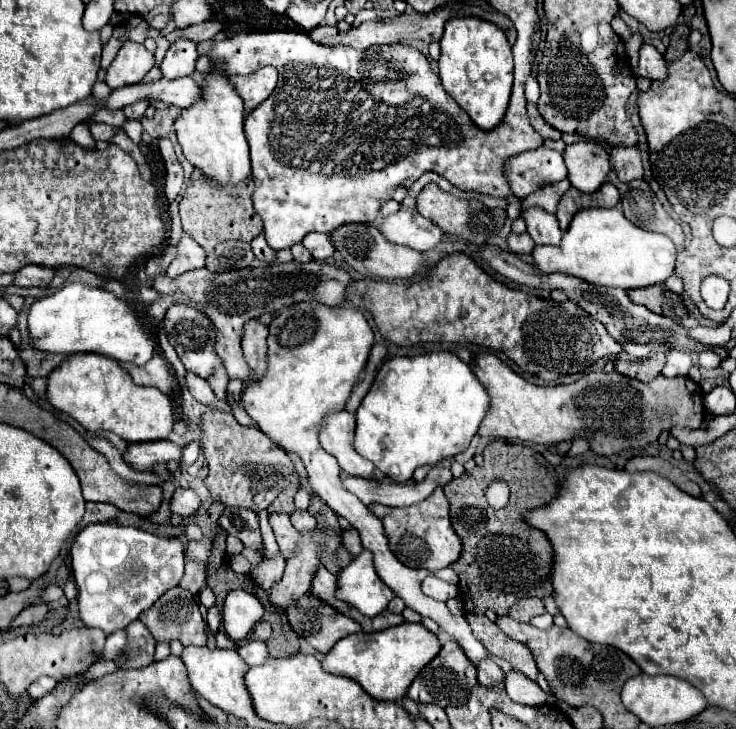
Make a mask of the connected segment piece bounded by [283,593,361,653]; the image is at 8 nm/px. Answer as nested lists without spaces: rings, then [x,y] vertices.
[[[305,593],[283,613],[291,629],[319,653],[327,653],[339,639],[361,631],[357,621],[341,615],[337,609],[311,593]]]

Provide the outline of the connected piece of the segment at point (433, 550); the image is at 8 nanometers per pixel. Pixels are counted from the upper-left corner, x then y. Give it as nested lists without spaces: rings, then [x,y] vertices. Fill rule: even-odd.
[[[443,487],[435,489],[425,501],[415,503],[411,507],[387,507],[387,505],[373,503],[369,509],[373,515],[377,515],[383,521],[385,535],[389,539],[389,549],[403,565],[415,569],[439,571],[459,559],[461,541],[451,525],[449,501],[443,493]]]

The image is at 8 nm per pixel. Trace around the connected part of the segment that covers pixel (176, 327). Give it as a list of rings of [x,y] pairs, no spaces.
[[[183,303],[169,307],[169,311],[165,313],[165,331],[167,331],[169,343],[177,351],[177,355],[187,371],[191,371],[203,379],[213,375],[215,367],[219,365],[219,357],[215,353],[217,333],[215,333],[215,327],[211,327],[209,317],[205,313],[201,313],[201,309],[197,309],[193,305],[183,305]]]

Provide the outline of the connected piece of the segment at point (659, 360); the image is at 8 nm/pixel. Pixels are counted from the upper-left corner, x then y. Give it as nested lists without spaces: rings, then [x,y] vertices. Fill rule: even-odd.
[[[655,353],[653,357],[643,361],[623,361],[623,359],[615,361],[615,369],[619,373],[639,381],[651,381],[661,373],[663,365],[665,365],[665,353]]]

